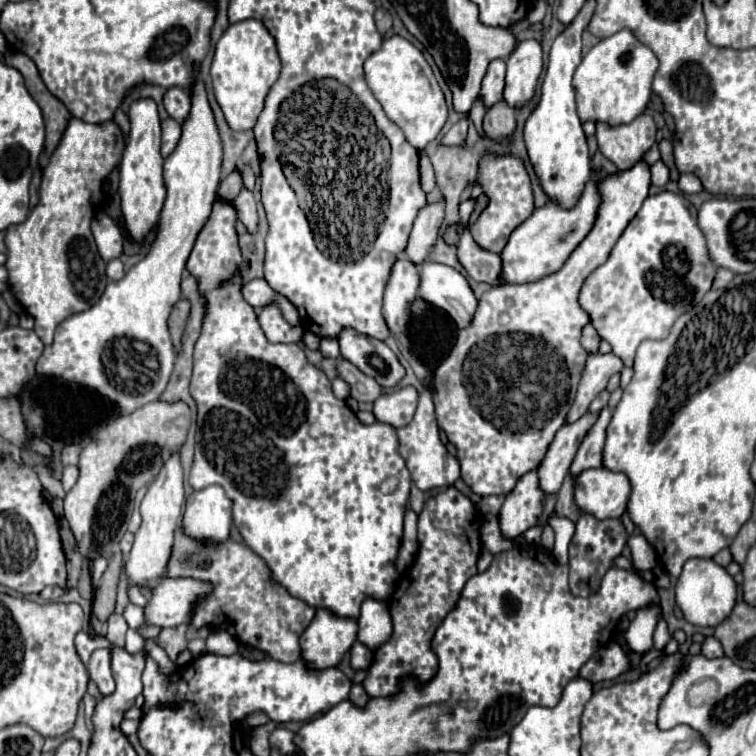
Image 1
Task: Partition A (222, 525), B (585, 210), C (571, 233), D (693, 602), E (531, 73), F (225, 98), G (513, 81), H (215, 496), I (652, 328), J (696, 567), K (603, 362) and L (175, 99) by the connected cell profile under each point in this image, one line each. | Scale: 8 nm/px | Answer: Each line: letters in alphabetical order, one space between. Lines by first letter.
A H
B C
D J
E G
F
I
K
L

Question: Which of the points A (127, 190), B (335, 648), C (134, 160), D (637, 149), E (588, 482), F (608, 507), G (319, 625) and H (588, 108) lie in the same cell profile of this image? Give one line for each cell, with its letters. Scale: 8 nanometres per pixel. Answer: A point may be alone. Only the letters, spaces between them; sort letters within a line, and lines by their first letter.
A C
B G
D
E F
H

